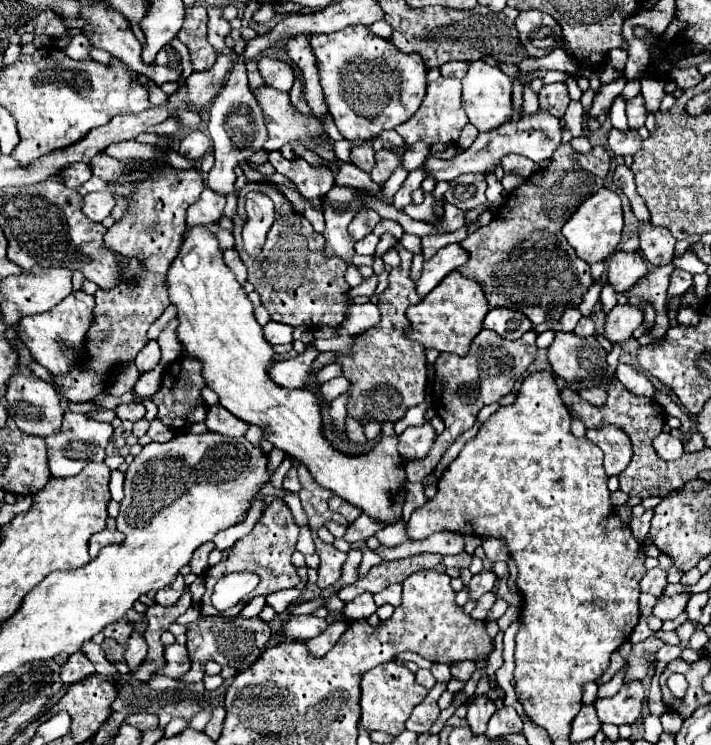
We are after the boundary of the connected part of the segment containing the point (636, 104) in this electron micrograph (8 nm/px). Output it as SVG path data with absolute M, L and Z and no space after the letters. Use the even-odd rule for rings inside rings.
M636 96L626 102L626 114L628 114L628 126L630 128L640 128L646 122L646 106L644 98Z

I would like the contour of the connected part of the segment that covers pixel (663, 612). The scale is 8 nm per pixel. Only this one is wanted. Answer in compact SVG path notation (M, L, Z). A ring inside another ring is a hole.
M676 594L676 596L660 596L656 606L652 608L652 614L660 620L672 620L676 618L684 606L688 604L688 594Z

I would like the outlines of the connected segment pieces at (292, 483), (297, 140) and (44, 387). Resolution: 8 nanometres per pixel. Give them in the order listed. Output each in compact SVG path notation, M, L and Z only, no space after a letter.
M290 470L282 482L282 488L288 490L288 492L294 492L298 494L300 492L300 482L298 482L298 476L296 476L296 470Z
M268 86L254 88L252 94L262 108L270 134L270 142L262 146L264 150L280 150L284 144L322 144L322 138L328 136L312 114L304 114L292 106L288 94Z
M16 372L6 386L6 394L4 394L6 402L8 402L8 416L16 422L16 426L26 432L26 434L34 434L34 436L50 436L54 432L58 432L58 428L62 426L62 416L64 416L64 408L60 406L60 398L56 394L56 388L36 376L24 376L20 372Z

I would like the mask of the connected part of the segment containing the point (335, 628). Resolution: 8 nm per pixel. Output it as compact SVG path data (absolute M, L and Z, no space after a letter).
M332 622L330 628L326 632L322 632L322 636L316 636L316 638L310 638L310 640L302 640L302 644L306 644L310 656L314 656L314 658L324 656L338 642L338 638L342 636L342 632L346 628L348 628L346 622Z

